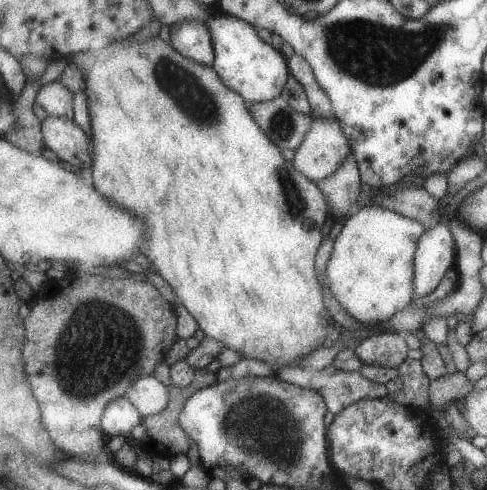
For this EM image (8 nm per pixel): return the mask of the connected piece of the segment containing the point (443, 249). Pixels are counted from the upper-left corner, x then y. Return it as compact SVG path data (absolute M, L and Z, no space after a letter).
M454 205L443 208L445 220L438 226L426 229L418 239L414 255L414 294L413 300L422 298L436 290L450 268L455 268L457 248L448 226Z

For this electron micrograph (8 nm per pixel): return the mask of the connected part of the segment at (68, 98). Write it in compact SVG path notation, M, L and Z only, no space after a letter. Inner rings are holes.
M52 81L42 87L37 102L42 104L50 115L76 118L74 106L76 93L64 81Z

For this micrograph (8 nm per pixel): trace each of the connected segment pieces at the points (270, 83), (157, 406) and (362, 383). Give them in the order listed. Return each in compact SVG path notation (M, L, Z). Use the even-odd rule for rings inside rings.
M228 13L210 15L205 23L215 50L214 70L228 88L241 94L246 102L253 103L272 100L281 94L290 75L285 56L262 40L252 23Z
M154 375L139 378L132 383L125 397L144 417L160 414L169 401L169 388Z
M294 365L278 368L275 374L287 383L301 384L307 389L317 390L324 396L327 409L335 415L356 401L386 397L389 393L386 384L370 381L360 371L337 370L328 374Z

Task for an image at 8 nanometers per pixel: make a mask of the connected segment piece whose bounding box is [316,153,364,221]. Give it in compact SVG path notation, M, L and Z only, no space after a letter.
M350 153L338 170L327 179L316 182L327 196L334 221L348 218L356 207L355 202L362 189L361 174L354 153Z

